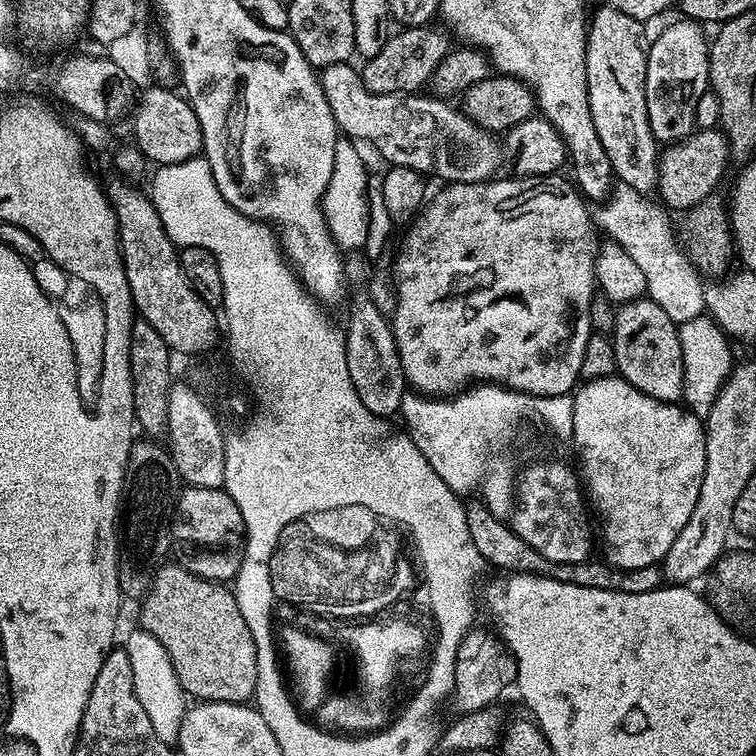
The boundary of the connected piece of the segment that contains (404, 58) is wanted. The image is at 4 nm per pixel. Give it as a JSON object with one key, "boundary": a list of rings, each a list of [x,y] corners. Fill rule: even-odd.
{"boundary":[[[404,26],[400,33],[389,35],[378,54],[363,61],[359,74],[365,86],[374,94],[416,94],[429,83],[436,67],[450,51],[448,36],[433,26]]]}

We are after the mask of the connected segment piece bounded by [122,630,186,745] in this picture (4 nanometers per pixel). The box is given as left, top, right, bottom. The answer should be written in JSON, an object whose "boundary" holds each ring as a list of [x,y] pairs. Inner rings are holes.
{"boundary":[[[143,630],[135,631],[122,644],[134,670],[134,694],[138,694],[138,702],[142,702],[142,710],[146,710],[146,718],[150,718],[150,726],[154,726],[154,734],[158,739],[175,745],[180,739],[180,723],[186,711],[186,693],[178,682],[178,674],[174,674],[174,662],[170,662],[166,646],[162,646],[154,634]]]}

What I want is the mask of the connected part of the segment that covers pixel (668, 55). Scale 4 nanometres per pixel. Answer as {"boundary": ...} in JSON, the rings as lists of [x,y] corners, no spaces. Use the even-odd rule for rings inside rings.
{"boundary":[[[679,18],[661,30],[648,46],[646,66],[646,110],[650,130],[661,145],[669,146],[687,139],[696,128],[698,98],[709,91],[709,37],[695,20]]]}

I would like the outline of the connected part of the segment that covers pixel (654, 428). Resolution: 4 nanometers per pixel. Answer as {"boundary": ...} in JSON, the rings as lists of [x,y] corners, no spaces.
{"boundary":[[[613,374],[611,376],[600,377],[597,380],[585,380],[575,389],[572,396],[572,405],[574,406],[574,426],[572,427],[572,438],[570,441],[570,447],[576,451],[576,464],[578,469],[579,481],[582,485],[583,495],[586,497],[587,503],[590,505],[591,511],[596,511],[596,516],[600,519],[600,532],[598,528],[598,536],[604,539],[604,555],[603,559],[614,569],[620,569],[622,571],[638,570],[639,567],[650,566],[651,564],[660,564],[663,561],[664,555],[670,550],[670,546],[674,546],[674,538],[678,538],[678,530],[682,530],[682,526],[686,526],[686,521],[690,518],[690,513],[694,511],[694,502],[698,502],[698,490],[702,490],[702,478],[706,474],[706,424],[701,417],[689,412],[687,407],[681,406],[679,403],[667,404],[662,402],[658,398],[650,398],[646,394],[642,394],[642,390],[638,390],[634,386],[630,386],[630,382],[626,382],[623,376],[619,374]]]}

